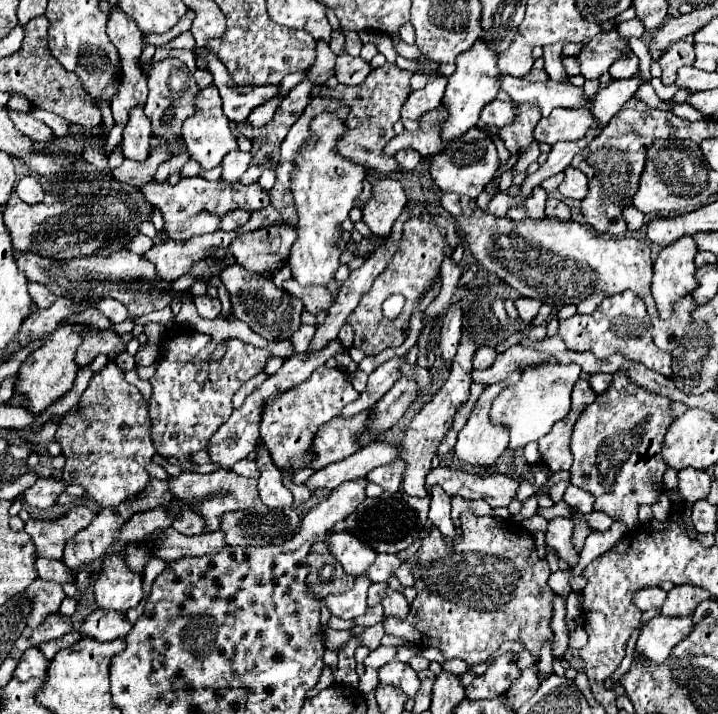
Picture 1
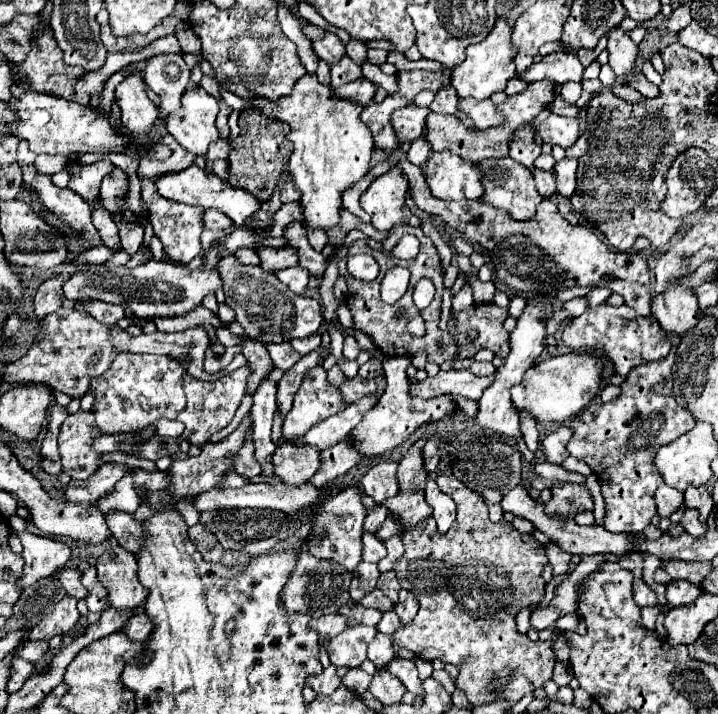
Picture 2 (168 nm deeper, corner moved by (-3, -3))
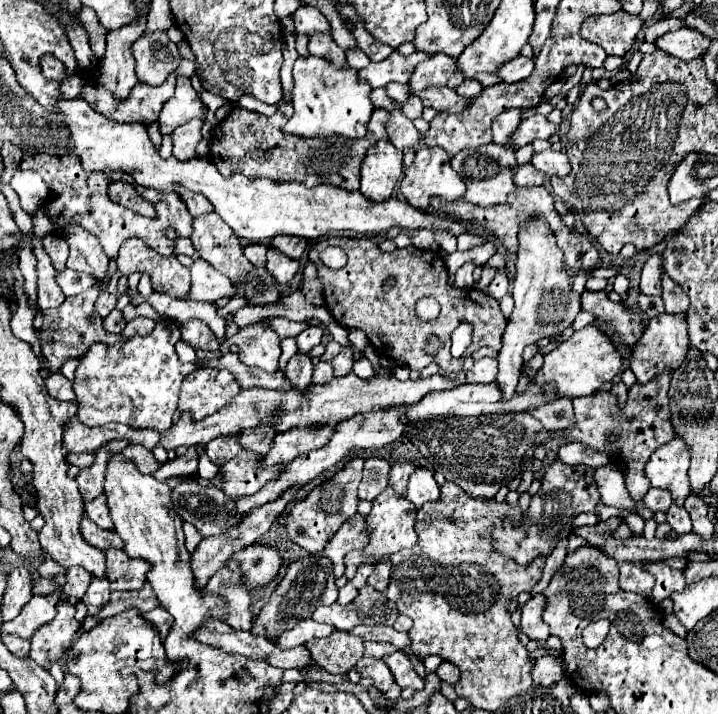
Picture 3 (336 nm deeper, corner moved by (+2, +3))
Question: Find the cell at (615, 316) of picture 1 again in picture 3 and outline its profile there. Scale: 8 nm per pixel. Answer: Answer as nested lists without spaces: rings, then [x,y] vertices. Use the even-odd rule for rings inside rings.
[[[582,292],[582,308],[590,314],[594,314],[600,322],[614,326],[616,334],[624,340],[626,346],[634,346],[638,338],[642,336],[642,322],[636,312],[628,310],[622,302],[608,300],[606,292]]]

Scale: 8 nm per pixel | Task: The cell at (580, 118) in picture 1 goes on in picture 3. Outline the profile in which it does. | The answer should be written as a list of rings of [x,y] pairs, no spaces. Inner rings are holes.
[[[534,114],[520,122],[520,126],[512,132],[512,138],[508,140],[506,148],[518,150],[526,144],[532,144],[536,138],[550,138],[556,132],[560,132],[560,126],[550,124],[542,114]]]

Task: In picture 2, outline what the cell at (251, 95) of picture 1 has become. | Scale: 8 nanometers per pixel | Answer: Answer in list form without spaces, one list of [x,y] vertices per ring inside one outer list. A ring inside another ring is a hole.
[[[305,74],[301,80],[297,80],[297,84],[293,86],[291,96],[283,96],[281,100],[249,100],[253,110],[261,110],[265,116],[269,118],[277,118],[285,124],[291,126],[291,134],[289,140],[293,142],[295,150],[289,158],[289,172],[293,176],[293,184],[297,188],[297,192],[301,194],[299,204],[301,208],[305,208],[305,230],[323,230],[329,232],[331,228],[335,228],[339,224],[339,212],[343,208],[343,192],[357,184],[367,172],[369,172],[369,160],[371,160],[371,152],[373,152],[373,138],[369,128],[359,120],[359,114],[363,110],[363,106],[349,102],[349,100],[337,100],[333,98],[333,90],[319,84],[315,74]]]

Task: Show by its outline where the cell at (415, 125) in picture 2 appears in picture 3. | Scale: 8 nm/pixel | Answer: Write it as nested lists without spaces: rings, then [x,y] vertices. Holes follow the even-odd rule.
[[[280,104],[278,110],[272,116],[262,116],[256,112],[250,112],[246,108],[232,108],[230,114],[216,124],[208,148],[208,160],[222,172],[222,176],[230,176],[234,172],[244,174],[246,178],[272,178],[274,182],[300,182],[308,188],[318,186],[318,184],[332,184],[344,190],[358,190],[360,186],[360,164],[364,160],[366,148],[376,144],[380,138],[386,138],[386,122],[388,122],[388,112],[386,110],[374,110],[372,118],[368,120],[368,134],[360,140],[352,138],[296,138],[292,134],[282,132],[282,124],[286,124],[292,116],[292,106],[290,104]]]

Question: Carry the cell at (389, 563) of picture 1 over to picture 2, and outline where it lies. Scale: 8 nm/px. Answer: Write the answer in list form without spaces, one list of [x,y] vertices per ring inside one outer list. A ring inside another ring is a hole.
[[[359,564],[353,572],[353,580],[351,580],[351,586],[349,586],[349,594],[351,594],[351,600],[359,602],[361,598],[365,598],[377,584],[381,572],[377,568],[377,564]]]

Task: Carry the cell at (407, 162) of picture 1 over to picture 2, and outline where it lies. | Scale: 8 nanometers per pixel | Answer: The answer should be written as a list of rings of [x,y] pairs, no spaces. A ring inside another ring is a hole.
[[[417,138],[417,140],[413,140],[413,144],[411,144],[409,152],[407,152],[407,158],[409,158],[411,164],[415,164],[415,166],[423,166],[425,160],[429,158],[429,152],[431,152],[429,142],[427,142],[425,138]]]

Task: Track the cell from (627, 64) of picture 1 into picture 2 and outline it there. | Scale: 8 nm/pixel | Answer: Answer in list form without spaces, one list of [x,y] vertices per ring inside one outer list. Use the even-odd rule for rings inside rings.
[[[611,30],[611,38],[607,42],[607,52],[609,52],[609,66],[613,68],[615,76],[633,74],[633,64],[637,58],[637,46],[631,42],[627,32]]]

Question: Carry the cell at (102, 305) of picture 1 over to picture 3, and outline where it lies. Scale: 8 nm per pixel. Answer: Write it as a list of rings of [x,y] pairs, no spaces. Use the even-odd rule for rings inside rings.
[[[108,290],[100,292],[100,296],[98,296],[98,300],[96,300],[96,312],[98,312],[102,318],[106,318],[106,316],[114,310],[114,306],[116,306],[116,296],[110,294]]]

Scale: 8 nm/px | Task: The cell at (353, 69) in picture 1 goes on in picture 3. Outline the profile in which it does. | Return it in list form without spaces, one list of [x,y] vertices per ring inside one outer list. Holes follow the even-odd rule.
[[[312,34],[310,42],[308,42],[308,50],[314,56],[326,58],[336,66],[344,66],[346,64],[346,56],[344,50],[334,42],[334,38],[330,34]]]

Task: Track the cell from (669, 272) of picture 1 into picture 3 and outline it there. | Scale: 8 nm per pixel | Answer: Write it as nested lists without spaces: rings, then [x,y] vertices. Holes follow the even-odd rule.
[[[660,314],[650,320],[644,336],[640,338],[638,346],[634,348],[630,370],[634,372],[636,380],[640,384],[650,382],[652,378],[660,376],[664,370],[672,372],[680,362],[684,362],[688,354],[688,328],[686,328],[686,316],[684,314]]]

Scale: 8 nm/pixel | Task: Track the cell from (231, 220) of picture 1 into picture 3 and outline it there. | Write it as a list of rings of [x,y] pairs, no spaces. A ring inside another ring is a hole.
[[[184,186],[176,188],[176,194],[184,200],[188,212],[192,216],[200,216],[200,214],[208,214],[212,212],[212,204],[208,202],[208,198],[204,198],[202,194],[192,194],[192,190],[184,190]]]

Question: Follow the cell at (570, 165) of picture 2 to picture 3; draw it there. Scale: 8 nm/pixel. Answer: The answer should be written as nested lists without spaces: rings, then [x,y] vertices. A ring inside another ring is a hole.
[[[544,150],[544,152],[534,152],[532,154],[532,166],[546,176],[566,176],[570,172],[570,162],[564,152],[554,152],[554,150]]]

